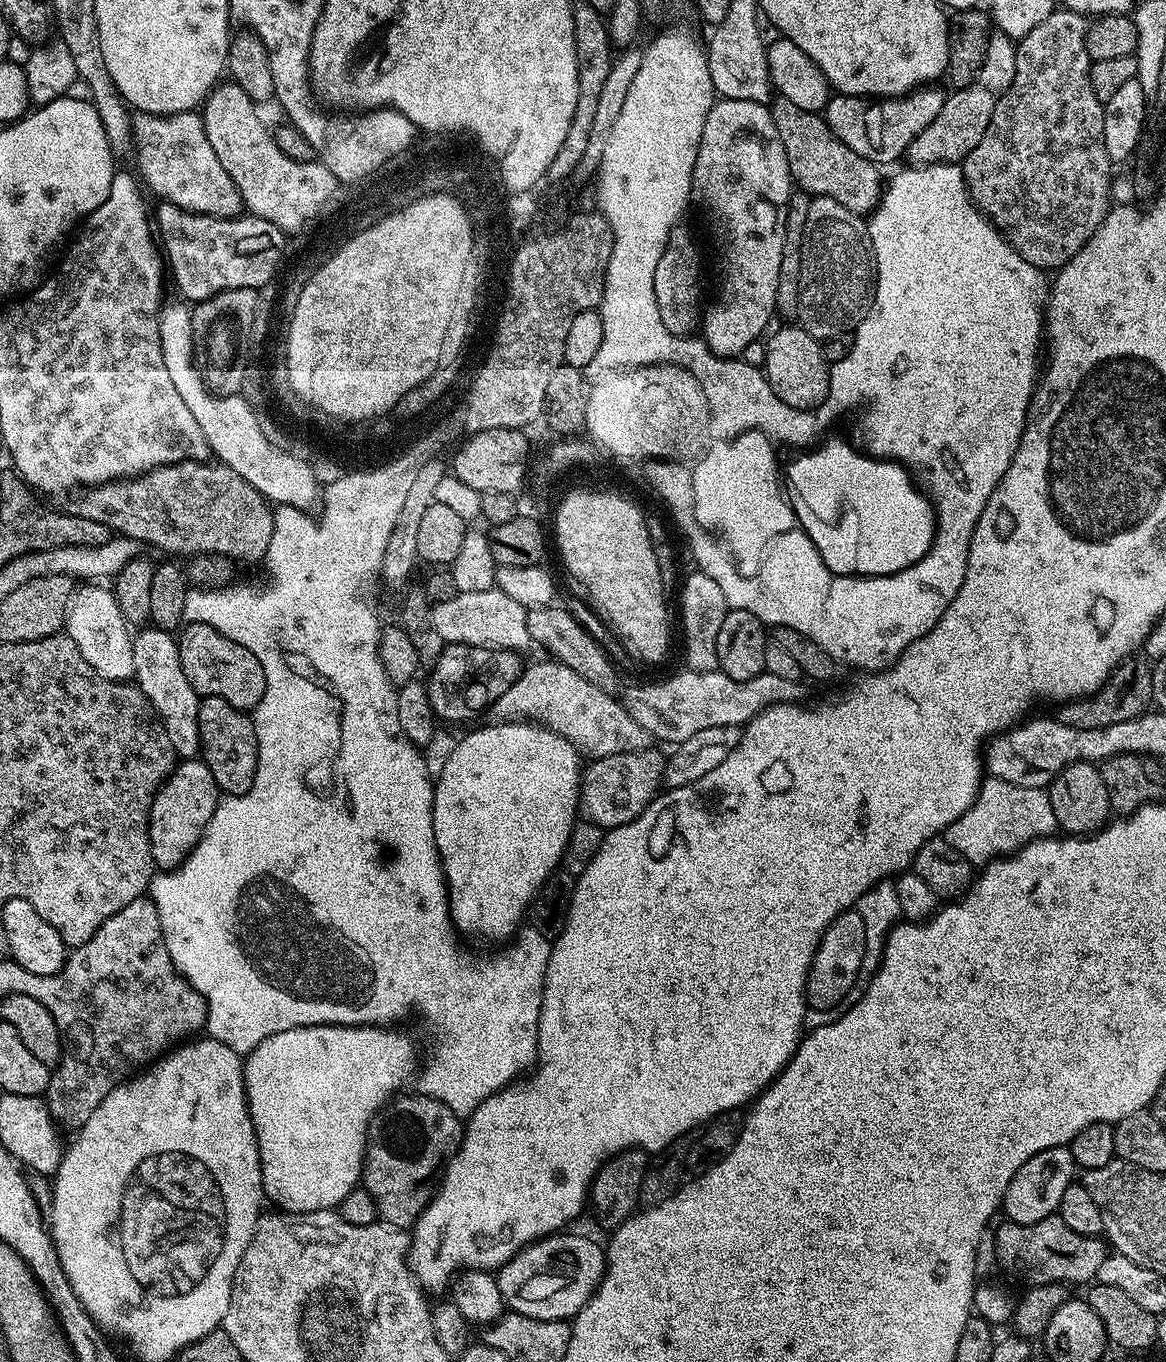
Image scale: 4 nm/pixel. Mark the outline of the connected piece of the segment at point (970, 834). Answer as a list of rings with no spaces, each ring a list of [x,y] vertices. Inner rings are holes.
[[[985,779],[980,785],[980,793],[976,796],[976,801],[970,806],[970,810],[966,810],[966,814],[962,814],[962,818],[958,818],[949,828],[945,828],[942,836],[943,839],[950,842],[950,846],[954,846],[954,850],[958,850],[958,854],[962,854],[962,858],[966,858],[974,866],[983,866],[991,864],[993,860],[999,860],[1001,856],[1010,856],[1019,848],[1026,847],[1031,840],[1038,840],[1042,836],[1055,836],[1058,829],[1056,827],[1056,819],[1054,818],[1054,806],[1050,806],[1050,798],[1047,791],[1042,788],[1027,788],[1026,786],[1014,786],[1010,782],[1002,782],[1001,780]]]

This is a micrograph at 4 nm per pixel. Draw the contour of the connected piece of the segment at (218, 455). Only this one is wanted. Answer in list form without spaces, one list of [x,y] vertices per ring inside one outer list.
[[[176,298],[173,304],[165,303],[160,309],[162,362],[166,362],[174,390],[182,394],[182,402],[186,402],[190,414],[194,414],[194,422],[198,422],[198,430],[202,430],[206,438],[209,453],[219,463],[234,470],[234,474],[246,478],[246,482],[250,482],[250,486],[254,486],[254,490],[258,490],[273,505],[311,509],[311,504],[316,500],[317,480],[309,475],[304,464],[289,459],[280,446],[268,441],[255,410],[244,408],[243,395],[217,396],[215,392],[209,392],[201,369],[192,365],[192,359],[196,356],[196,342],[197,337],[192,333],[192,308],[180,298]]]

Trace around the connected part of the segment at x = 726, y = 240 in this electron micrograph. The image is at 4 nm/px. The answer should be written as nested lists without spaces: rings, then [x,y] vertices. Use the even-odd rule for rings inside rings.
[[[717,99],[710,114],[706,114],[706,126],[702,126],[702,142],[692,171],[692,200],[704,207],[712,236],[720,247],[720,285],[716,288],[716,301],[702,312],[702,339],[715,356],[743,357],[746,346],[761,339],[769,331],[772,316],[777,315],[778,270],[782,266],[788,200],[793,191],[786,150],[782,150],[782,138],[778,138],[771,107],[745,100]]]

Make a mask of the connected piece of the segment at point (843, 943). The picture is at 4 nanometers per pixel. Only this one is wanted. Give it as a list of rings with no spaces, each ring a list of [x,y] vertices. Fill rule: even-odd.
[[[849,910],[843,912],[838,918],[834,918],[834,922],[820,939],[820,945],[816,947],[816,953],[808,971],[807,1007],[817,1008],[823,1012],[839,1009],[845,1003],[843,1000],[851,994],[856,979],[862,976],[865,954],[866,925],[859,914],[854,910]]]

